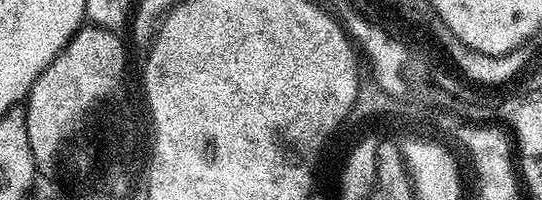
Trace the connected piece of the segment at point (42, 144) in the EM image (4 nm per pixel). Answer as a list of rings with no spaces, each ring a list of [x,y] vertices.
[[[82,26],[72,35],[68,45],[53,58],[40,72],[40,77],[32,84],[26,97],[26,134],[30,138],[30,154],[34,158],[34,166],[42,177],[44,173],[51,171],[56,146],[60,140],[67,136],[72,128],[73,121],[84,111],[85,105],[91,104],[92,98],[102,96],[116,84],[120,74],[121,65],[126,59],[124,53],[125,41],[120,41],[115,36],[111,27]]]

